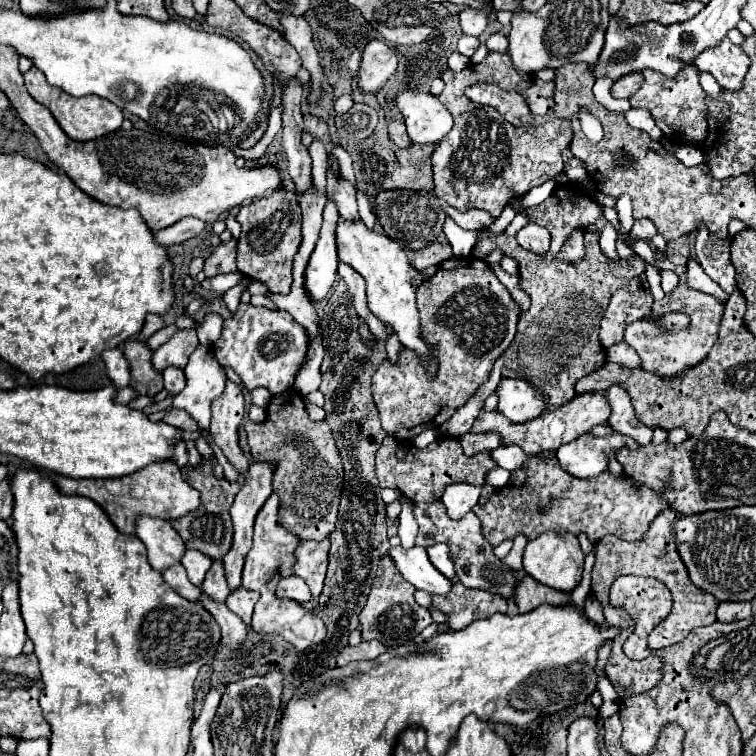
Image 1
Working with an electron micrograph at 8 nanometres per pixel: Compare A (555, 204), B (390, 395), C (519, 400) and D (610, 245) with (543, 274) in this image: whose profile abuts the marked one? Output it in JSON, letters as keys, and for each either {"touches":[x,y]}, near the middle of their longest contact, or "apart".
{"A":{"touches":[548,259]},"B":{"touches":[512,340]},"C":{"touches":[536,389]},"D":{"touches":[602,250]}}

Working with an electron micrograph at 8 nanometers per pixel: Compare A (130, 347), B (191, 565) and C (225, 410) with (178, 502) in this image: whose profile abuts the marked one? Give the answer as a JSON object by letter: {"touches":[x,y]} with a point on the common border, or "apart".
{"A":"apart","B":"apart","C":"apart"}

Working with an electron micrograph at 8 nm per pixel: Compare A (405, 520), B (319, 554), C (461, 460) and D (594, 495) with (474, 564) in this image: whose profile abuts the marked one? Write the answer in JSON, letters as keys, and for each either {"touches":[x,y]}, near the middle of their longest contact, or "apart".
{"A":{"touches":[416,523]},"B":"apart","C":{"touches":[426,502]},"D":{"touches":[481,529]}}

